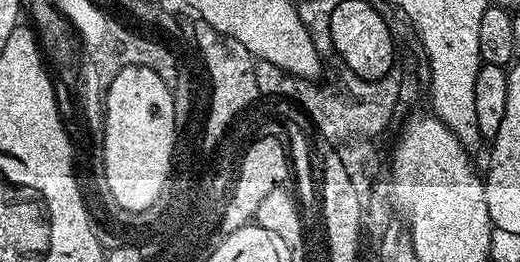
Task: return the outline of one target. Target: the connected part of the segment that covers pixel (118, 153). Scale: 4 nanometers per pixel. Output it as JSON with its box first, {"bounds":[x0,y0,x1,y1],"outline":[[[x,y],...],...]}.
{"bounds":[101,65,177,210],"outline":[[[129,65],[122,69],[107,88],[105,103],[105,123],[103,125],[103,152],[101,167],[113,190],[113,198],[119,204],[127,204],[128,210],[141,209],[143,204],[151,204],[159,193],[159,184],[163,184],[167,172],[167,152],[177,142],[175,126],[175,98],[172,89],[143,65]]]}

